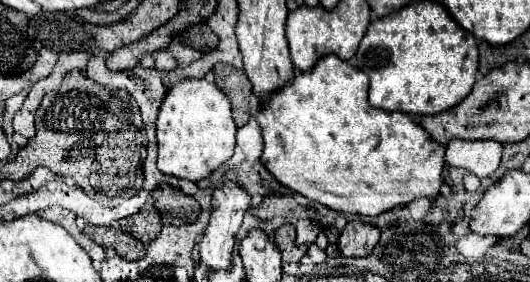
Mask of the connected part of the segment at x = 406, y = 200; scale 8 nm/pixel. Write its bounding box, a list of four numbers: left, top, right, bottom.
[255,55,445,217]

